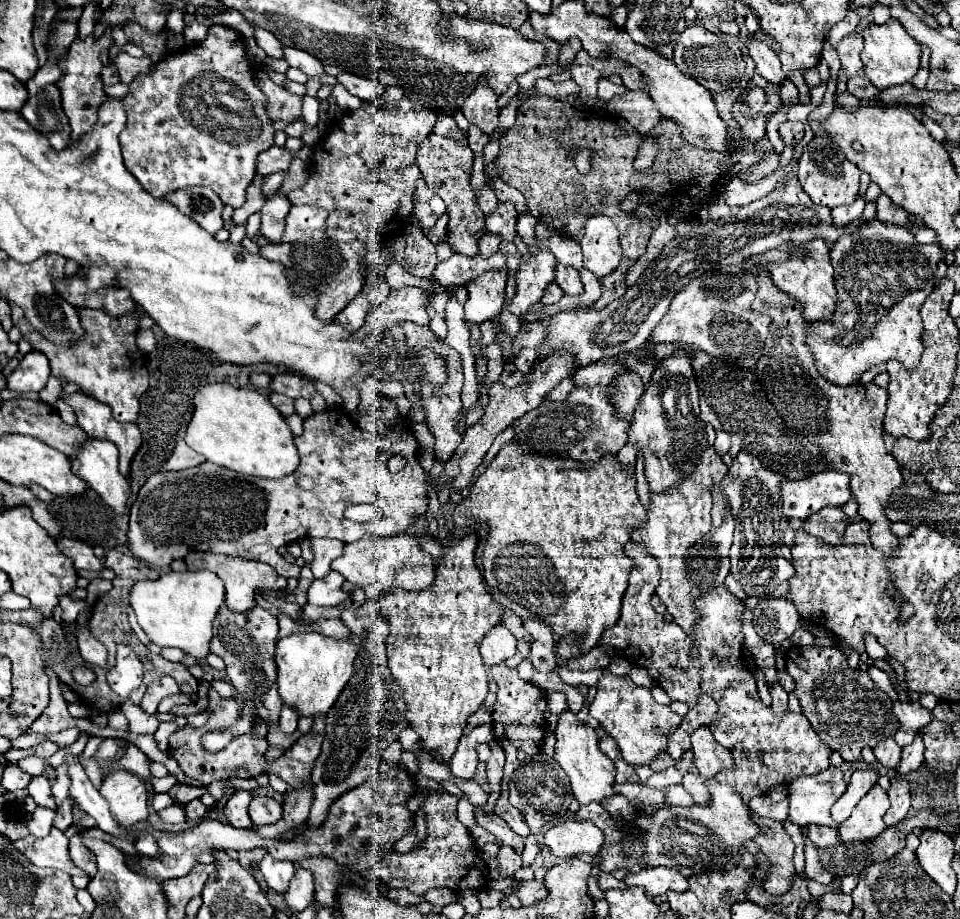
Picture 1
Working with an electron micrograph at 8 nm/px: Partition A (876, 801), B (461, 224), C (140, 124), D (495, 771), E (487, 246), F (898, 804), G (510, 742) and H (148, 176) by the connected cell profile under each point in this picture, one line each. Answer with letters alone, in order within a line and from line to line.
A
B
C H
D
E
F
G

